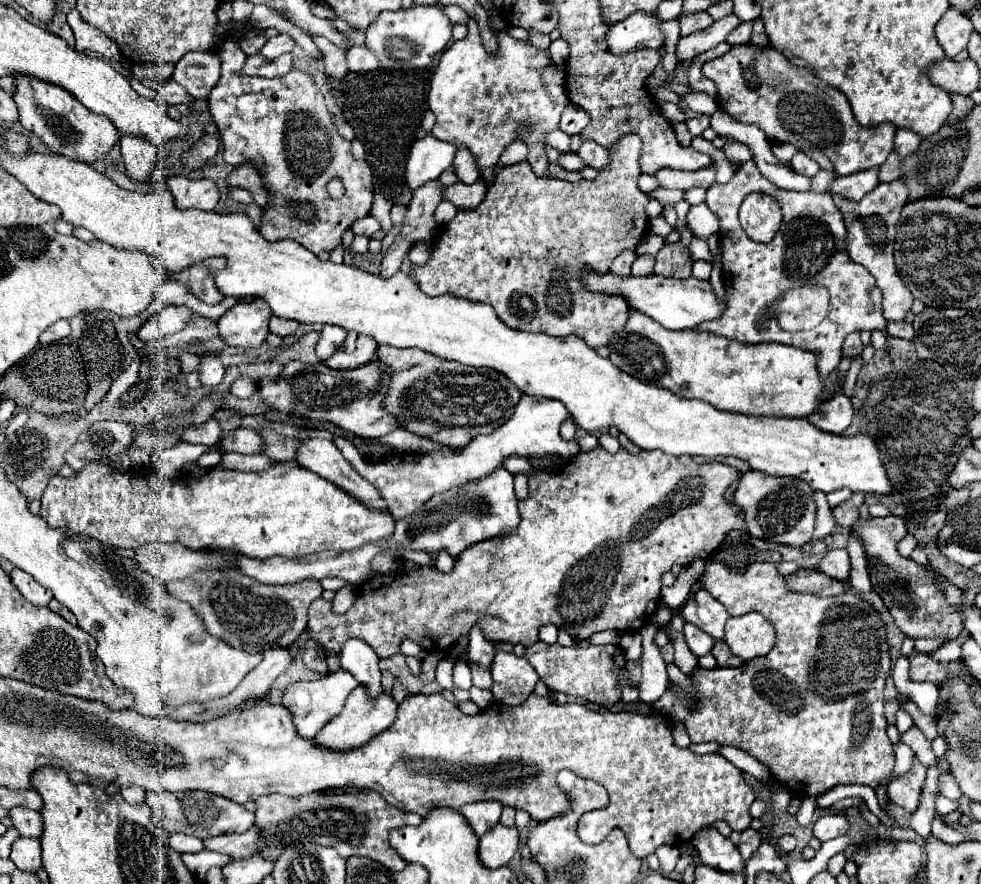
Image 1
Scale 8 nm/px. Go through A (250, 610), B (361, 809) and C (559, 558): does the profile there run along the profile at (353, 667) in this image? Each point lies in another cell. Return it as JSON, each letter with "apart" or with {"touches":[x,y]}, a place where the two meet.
{"A":"apart","B":"apart","C":{"touches":[365,642]}}

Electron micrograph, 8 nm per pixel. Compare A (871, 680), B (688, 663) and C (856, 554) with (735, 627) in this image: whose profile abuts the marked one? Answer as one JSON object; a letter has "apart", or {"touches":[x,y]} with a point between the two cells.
{"A":{"touches":[771,626]},"B":"apart","C":"apart"}

